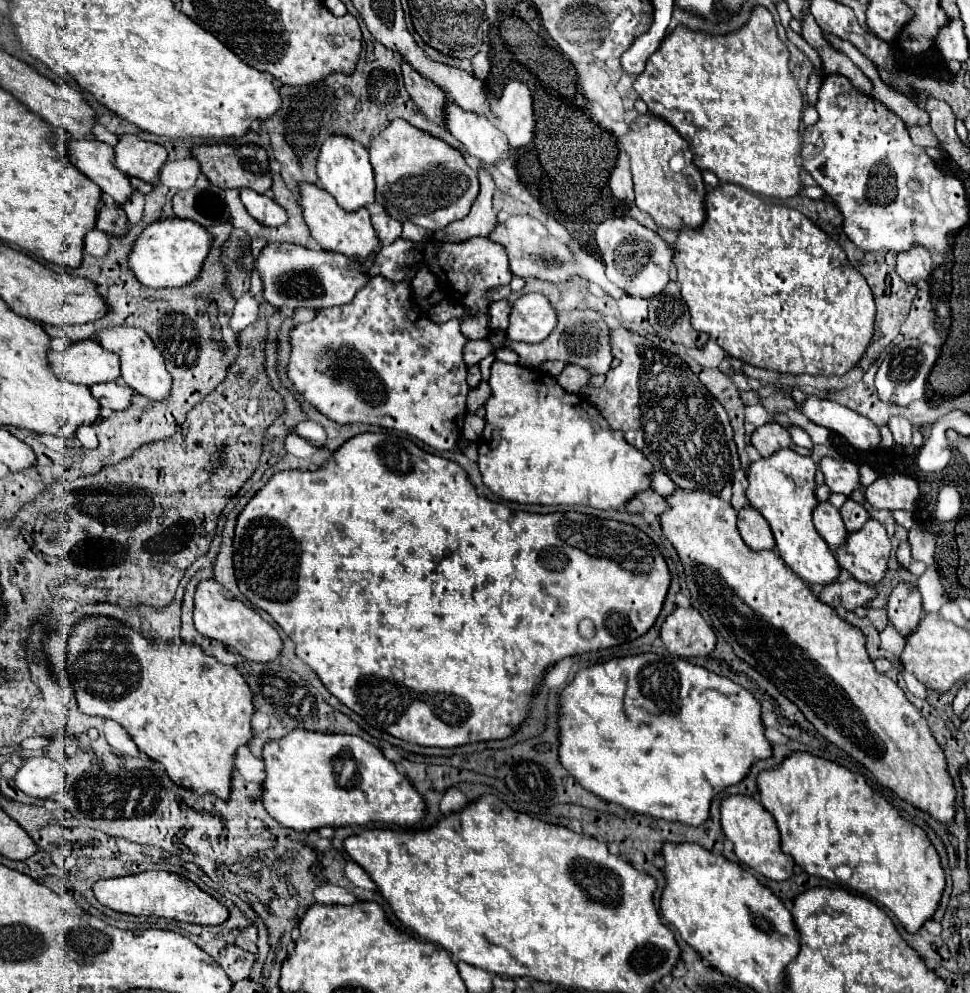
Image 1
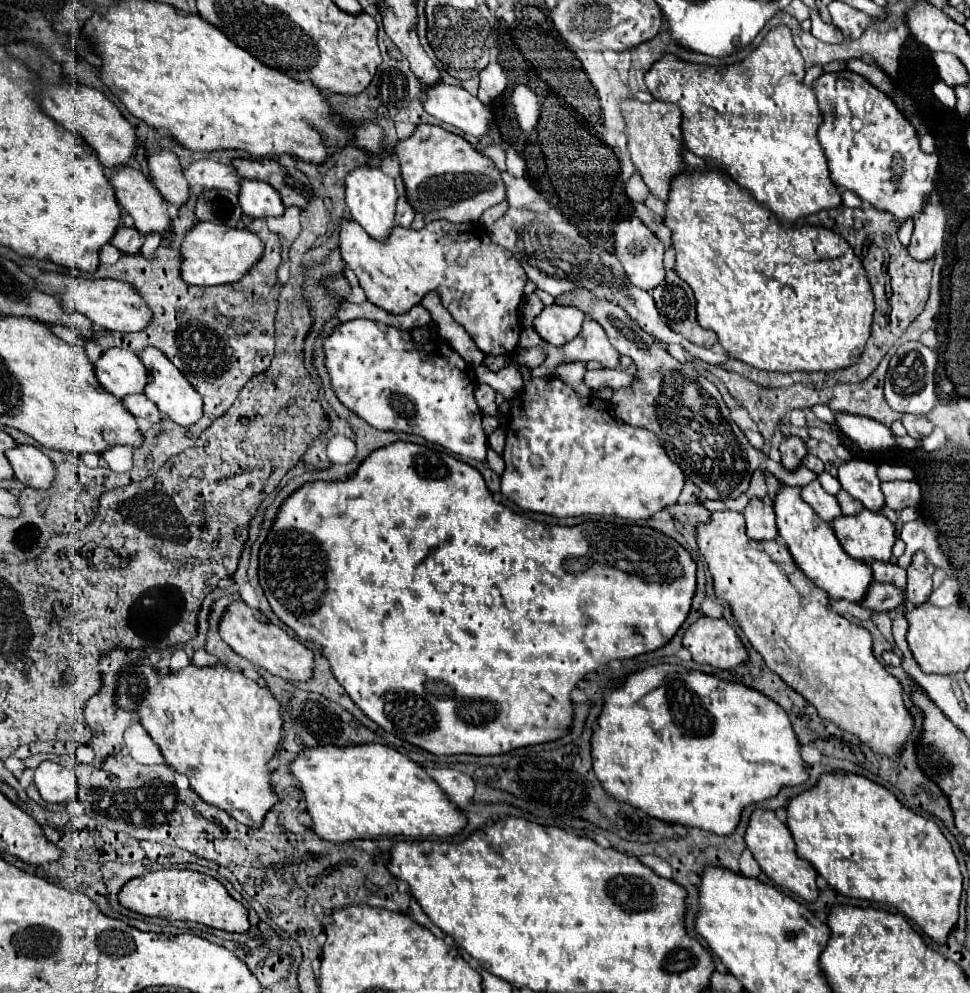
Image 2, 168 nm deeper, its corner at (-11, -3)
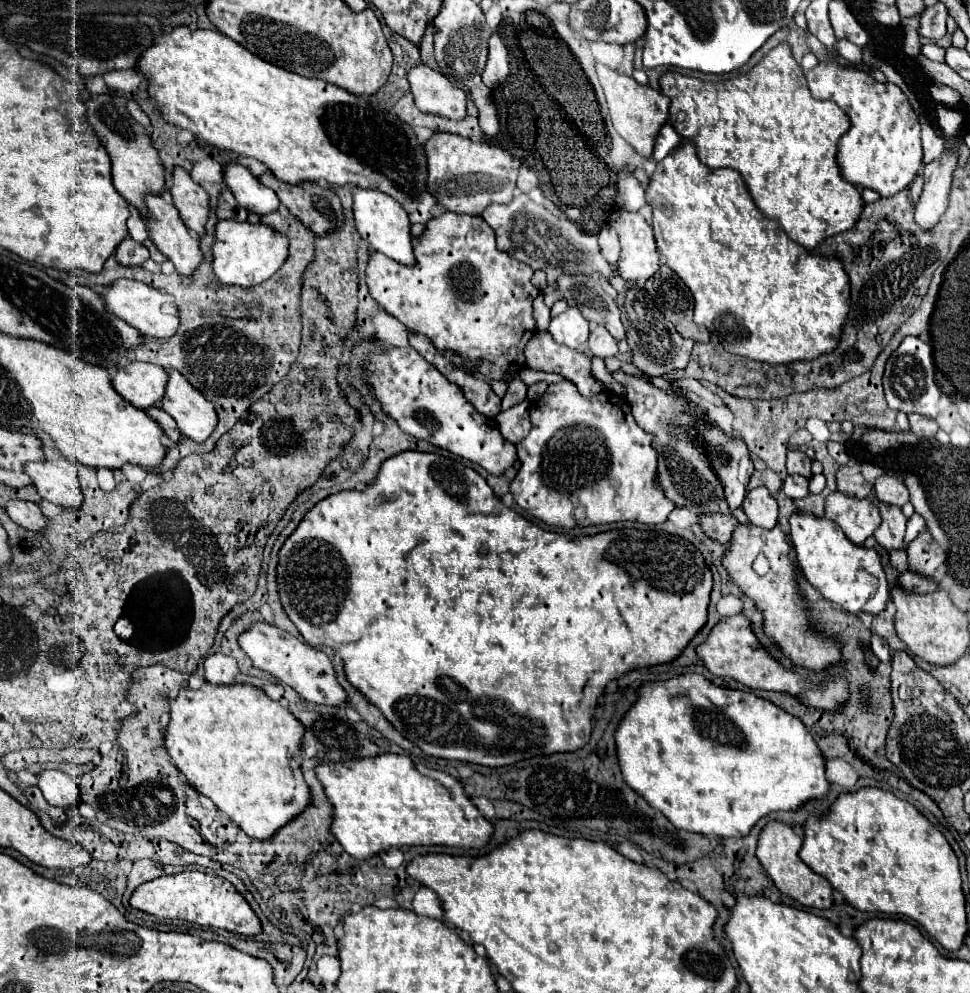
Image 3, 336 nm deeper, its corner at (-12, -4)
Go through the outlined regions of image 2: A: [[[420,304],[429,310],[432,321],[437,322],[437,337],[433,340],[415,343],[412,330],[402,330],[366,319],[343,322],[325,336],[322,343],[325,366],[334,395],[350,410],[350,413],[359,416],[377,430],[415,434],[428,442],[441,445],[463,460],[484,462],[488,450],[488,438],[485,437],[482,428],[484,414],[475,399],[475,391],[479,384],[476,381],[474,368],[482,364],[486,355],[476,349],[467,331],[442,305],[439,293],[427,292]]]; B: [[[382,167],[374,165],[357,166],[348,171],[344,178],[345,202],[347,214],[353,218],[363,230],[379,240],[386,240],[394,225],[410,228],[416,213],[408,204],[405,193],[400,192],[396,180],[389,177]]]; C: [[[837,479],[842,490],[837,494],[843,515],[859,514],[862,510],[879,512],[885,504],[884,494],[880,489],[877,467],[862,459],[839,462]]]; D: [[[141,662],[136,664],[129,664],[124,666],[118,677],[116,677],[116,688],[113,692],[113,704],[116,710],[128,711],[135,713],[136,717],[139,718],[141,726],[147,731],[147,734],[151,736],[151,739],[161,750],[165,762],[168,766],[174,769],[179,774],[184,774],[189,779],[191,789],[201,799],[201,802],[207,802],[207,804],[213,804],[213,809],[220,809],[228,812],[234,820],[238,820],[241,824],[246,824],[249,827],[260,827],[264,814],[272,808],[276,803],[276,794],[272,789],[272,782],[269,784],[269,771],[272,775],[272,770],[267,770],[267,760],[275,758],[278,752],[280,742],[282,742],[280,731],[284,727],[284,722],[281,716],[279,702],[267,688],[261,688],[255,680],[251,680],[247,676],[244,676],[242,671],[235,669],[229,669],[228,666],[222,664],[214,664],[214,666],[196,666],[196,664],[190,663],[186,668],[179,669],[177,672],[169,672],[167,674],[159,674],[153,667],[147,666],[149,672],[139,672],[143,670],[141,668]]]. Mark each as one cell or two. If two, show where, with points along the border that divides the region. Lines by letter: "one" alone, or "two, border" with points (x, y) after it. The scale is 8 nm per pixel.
A: two, border (436, 337), (448, 343), (473, 369)
B: two, border (400, 192), (395, 202), (394, 224)
C: two, border (842, 489), (857, 499), (865, 508)
D: one

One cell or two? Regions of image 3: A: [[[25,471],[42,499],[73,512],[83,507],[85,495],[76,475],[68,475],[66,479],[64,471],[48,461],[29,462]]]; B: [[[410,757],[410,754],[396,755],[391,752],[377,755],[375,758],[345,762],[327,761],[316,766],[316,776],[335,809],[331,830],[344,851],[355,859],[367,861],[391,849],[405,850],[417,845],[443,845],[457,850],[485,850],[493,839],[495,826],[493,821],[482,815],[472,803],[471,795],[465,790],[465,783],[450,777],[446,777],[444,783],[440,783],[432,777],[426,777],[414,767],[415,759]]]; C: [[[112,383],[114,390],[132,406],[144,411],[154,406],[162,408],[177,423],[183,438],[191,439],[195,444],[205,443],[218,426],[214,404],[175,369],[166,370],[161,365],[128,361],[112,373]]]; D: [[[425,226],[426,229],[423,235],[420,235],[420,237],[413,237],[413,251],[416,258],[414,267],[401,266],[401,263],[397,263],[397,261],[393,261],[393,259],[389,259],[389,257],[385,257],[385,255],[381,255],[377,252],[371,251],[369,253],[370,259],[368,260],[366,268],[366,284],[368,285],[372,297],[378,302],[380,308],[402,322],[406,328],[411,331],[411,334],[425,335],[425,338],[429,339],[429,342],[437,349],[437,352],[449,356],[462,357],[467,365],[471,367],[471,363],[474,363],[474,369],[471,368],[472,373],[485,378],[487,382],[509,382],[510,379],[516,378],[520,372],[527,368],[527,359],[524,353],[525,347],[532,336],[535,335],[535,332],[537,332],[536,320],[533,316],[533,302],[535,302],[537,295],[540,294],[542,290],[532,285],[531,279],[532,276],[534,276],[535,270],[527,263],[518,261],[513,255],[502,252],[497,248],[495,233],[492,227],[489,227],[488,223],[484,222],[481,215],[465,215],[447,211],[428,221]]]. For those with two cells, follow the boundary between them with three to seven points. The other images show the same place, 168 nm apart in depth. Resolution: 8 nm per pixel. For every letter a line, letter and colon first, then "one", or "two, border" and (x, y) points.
A: one
B: one
C: two, border (167, 370), (167, 383), (159, 405)
D: one

